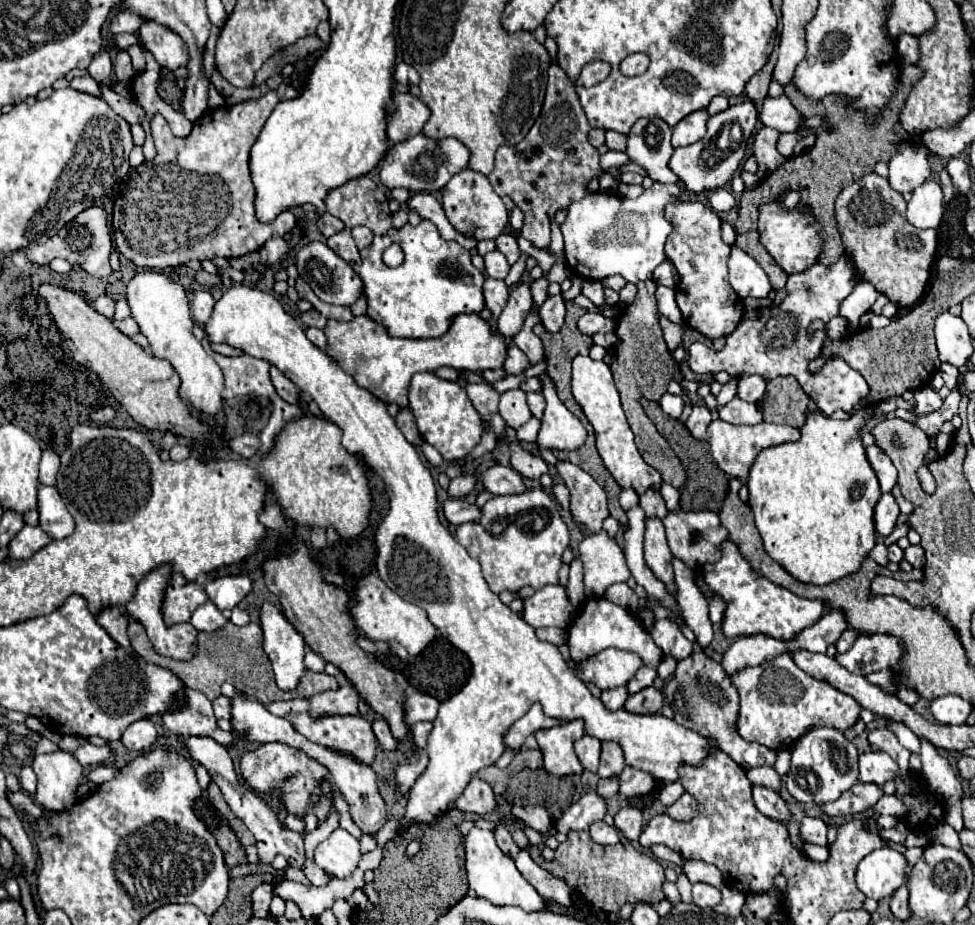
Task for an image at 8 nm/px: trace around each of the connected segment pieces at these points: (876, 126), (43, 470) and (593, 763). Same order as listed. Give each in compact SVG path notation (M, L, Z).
M904 64L900 66L900 76L898 76L898 92L890 98L890 104L886 104L882 116L868 124L866 122L866 114L862 110L854 110L850 104L852 100L848 96L826 96L820 102L814 102L806 96L802 96L794 84L786 84L784 86L784 94L790 98L790 102L798 108L798 112L806 118L816 116L816 114L824 114L826 120L824 122L832 122L836 126L834 132L818 132L818 140L816 146L808 152L804 152L802 156L792 156L786 164L782 164L774 174L770 174L768 178L764 178L752 192L744 192L742 200L740 200L740 210L738 210L738 220L736 220L736 232L748 232L748 230L756 230L756 220L758 220L758 206L762 202L774 200L778 196L782 196L784 192L788 192L790 188L802 188L802 196L800 196L800 204L808 204L812 206L818 222L818 230L824 234L826 244L824 244L824 252L820 256L822 264L834 264L834 260L838 260L838 256L842 256L844 248L842 248L842 238L838 232L838 224L834 218L834 202L836 196L842 192L842 188L848 184L852 184L856 180L854 170L864 170L864 172L872 172L874 164L878 160L888 162L892 158L892 154L902 146L902 142L906 142L910 136L904 132L904 128L900 126L898 114L904 106L904 100L912 88L912 84L916 80L922 78L922 70L916 64Z
M46 450L42 454L42 460L40 460L40 484L46 484L46 486L54 486L56 484L56 474L58 474L58 468L60 468L60 458L56 452L52 450Z
M584 736L576 742L576 756L582 762L582 766L590 772L598 770L598 762L600 762L600 740L592 738L592 736Z

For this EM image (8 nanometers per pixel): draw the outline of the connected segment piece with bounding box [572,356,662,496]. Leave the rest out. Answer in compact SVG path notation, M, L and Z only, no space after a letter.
M576 356L572 360L572 394L596 432L598 454L600 454L604 466L608 468L608 472L612 474L612 478L622 488L632 488L638 496L642 496L648 488L658 490L662 486L662 478L652 466L648 466L642 460L642 456L634 444L634 434L630 430L624 410L620 406L618 390L614 386L610 368L602 360L592 360L590 356Z

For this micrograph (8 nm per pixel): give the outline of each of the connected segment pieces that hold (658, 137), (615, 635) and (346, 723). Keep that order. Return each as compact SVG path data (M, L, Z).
M640 118L628 132L626 156L630 162L646 170L656 182L678 182L678 176L668 168L668 160L674 152L670 144L672 128L654 118Z
M590 598L576 614L576 620L568 628L568 646L570 646L570 656L586 660L606 648L618 648L618 650L628 650L640 656L640 660L650 666L658 668L662 660L662 650L654 644L652 636L636 622L636 618L630 614L630 610L606 600L606 598Z
M294 698L288 702L272 702L266 704L266 708L276 714L286 718L300 734L304 734L308 740L328 746L338 752L346 752L356 756L364 764L372 764L376 756L376 736L372 732L370 722L366 722L360 714L356 716L310 716L310 700L308 698Z

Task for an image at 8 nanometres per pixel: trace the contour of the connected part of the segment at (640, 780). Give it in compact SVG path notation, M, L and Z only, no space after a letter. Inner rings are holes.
M626 766L624 772L620 774L620 786L618 786L618 798L622 802L630 800L630 798L636 798L636 796L644 796L644 794L650 794L654 788L654 780L650 778L650 774L642 772L642 770L636 770L636 768L630 768Z

